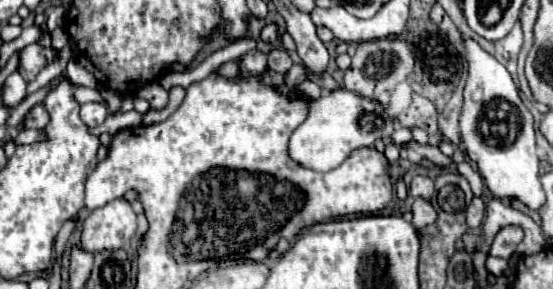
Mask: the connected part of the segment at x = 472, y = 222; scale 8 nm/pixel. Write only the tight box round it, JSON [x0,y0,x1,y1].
[466,198,486,230]

